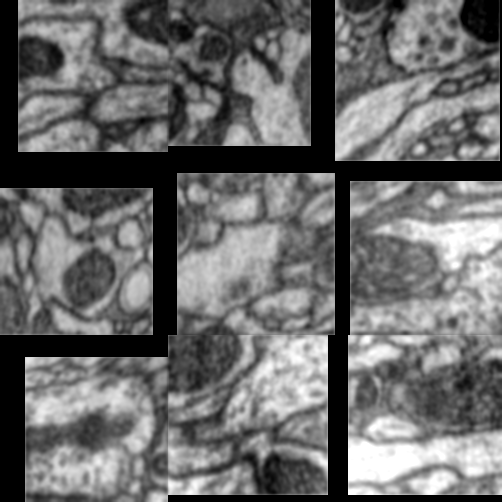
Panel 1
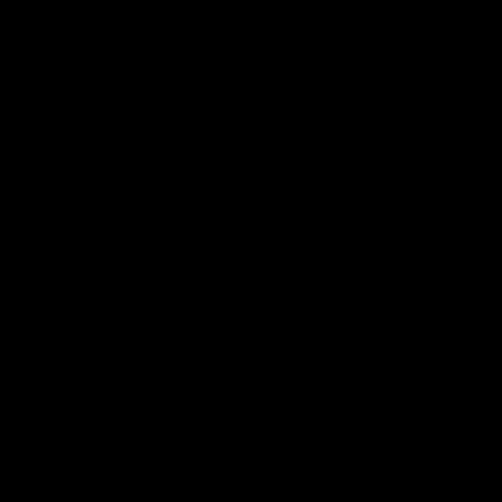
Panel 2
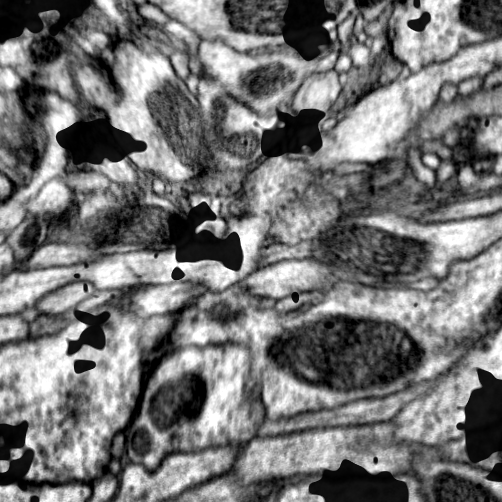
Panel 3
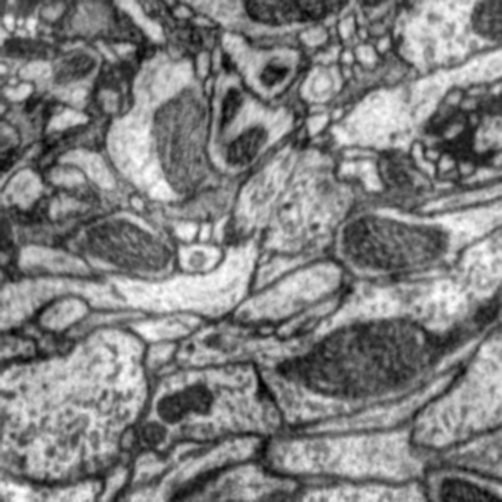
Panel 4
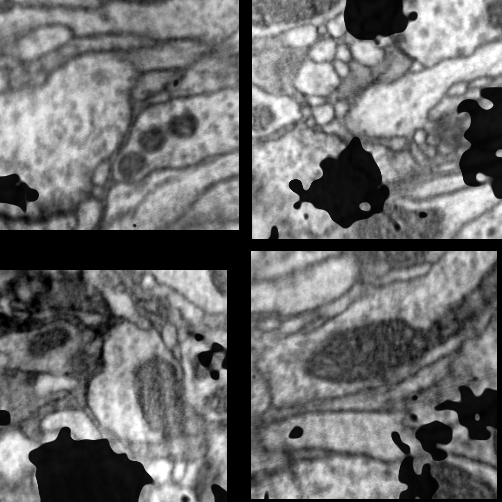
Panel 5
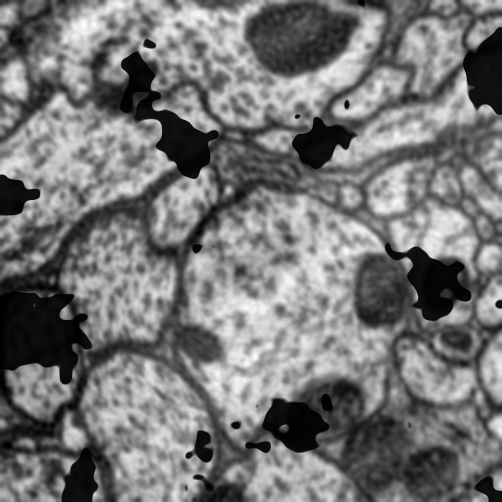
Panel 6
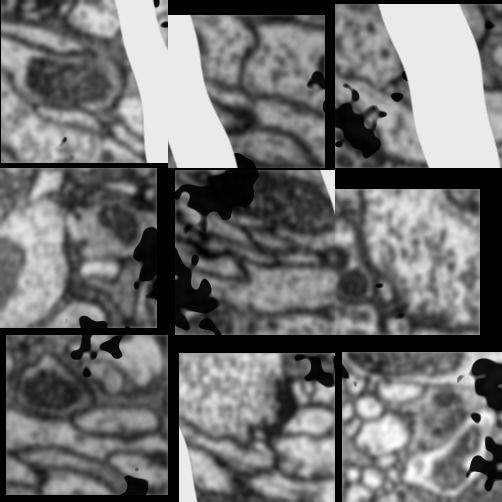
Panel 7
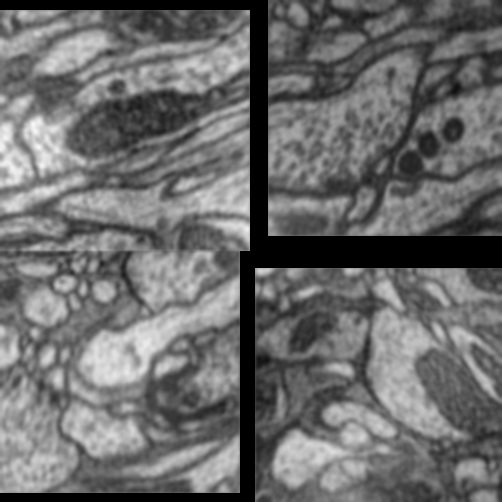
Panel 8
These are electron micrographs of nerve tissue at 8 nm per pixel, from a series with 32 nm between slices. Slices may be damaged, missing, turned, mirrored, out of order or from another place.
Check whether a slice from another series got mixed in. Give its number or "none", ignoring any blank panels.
6

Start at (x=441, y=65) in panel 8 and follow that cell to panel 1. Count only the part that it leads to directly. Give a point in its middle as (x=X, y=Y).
(x=160, y=381)

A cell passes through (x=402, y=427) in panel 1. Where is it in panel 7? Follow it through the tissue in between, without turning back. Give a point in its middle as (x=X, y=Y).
(x=142, y=420)

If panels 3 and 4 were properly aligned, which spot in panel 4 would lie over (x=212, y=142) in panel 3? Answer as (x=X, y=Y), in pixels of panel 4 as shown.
(x=209, y=155)

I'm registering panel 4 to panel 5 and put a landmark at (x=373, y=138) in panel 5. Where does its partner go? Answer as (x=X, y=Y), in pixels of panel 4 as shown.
(x=365, y=149)

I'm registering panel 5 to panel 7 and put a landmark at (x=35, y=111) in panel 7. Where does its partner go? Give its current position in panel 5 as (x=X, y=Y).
(x=431, y=269)

